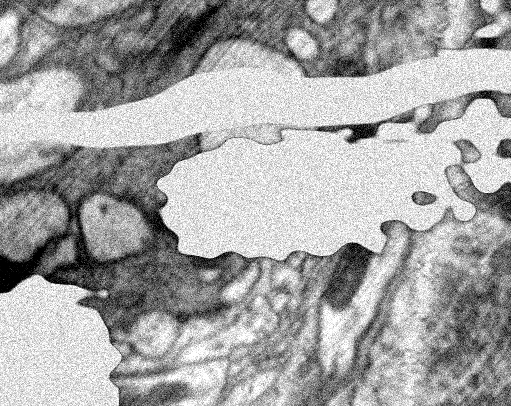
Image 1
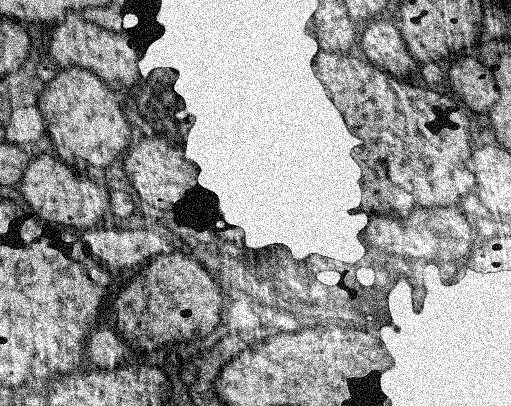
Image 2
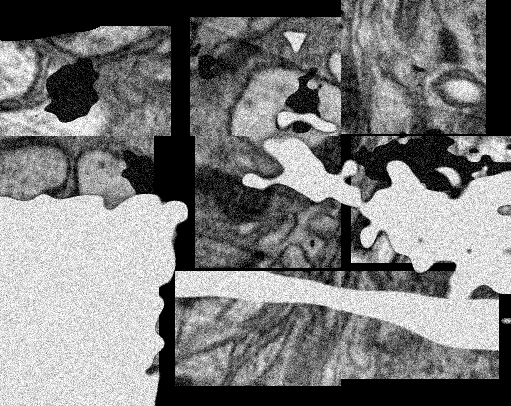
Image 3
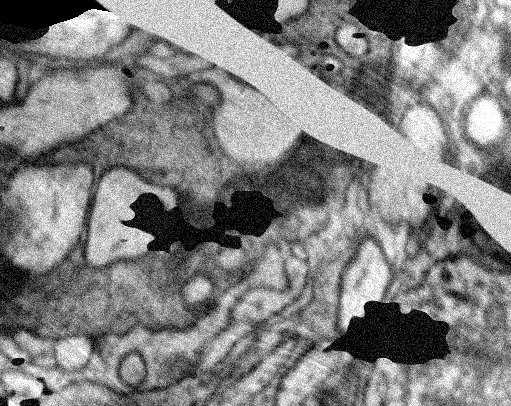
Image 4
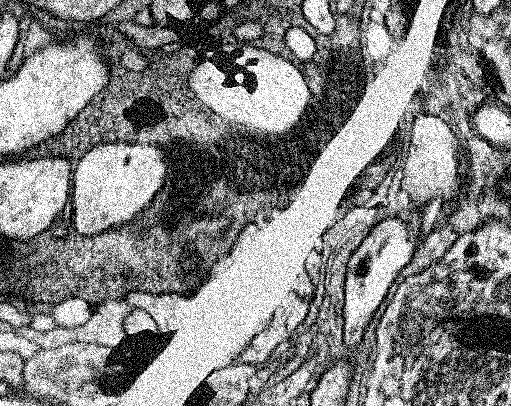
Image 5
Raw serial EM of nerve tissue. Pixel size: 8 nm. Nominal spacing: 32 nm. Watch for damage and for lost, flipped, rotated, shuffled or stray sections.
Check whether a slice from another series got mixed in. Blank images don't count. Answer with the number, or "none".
2

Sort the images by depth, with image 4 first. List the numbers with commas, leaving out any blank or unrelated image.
4, 5, 3, 1

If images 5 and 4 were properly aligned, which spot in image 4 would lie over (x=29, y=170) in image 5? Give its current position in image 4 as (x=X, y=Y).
(x=52, y=176)

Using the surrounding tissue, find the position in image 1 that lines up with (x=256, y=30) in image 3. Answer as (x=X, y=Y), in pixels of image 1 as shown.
(x=213, y=6)

